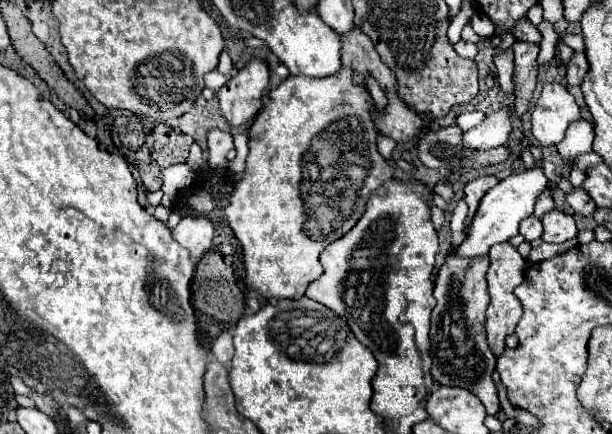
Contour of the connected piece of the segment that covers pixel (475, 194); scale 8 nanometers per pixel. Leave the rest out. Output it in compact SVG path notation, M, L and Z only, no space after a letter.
M489 175L489 177L479 177L479 179L475 179L475 181L471 181L471 183L465 185L465 201L467 201L467 205L469 205L469 215L467 215L469 219L473 219L477 207L479 207L481 197L483 197L491 187L495 187L497 183L499 183L499 181Z

